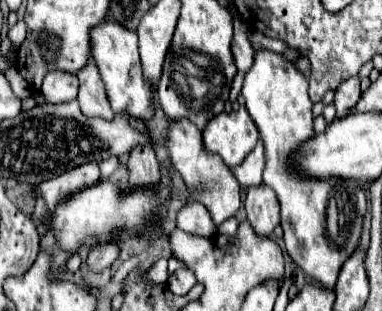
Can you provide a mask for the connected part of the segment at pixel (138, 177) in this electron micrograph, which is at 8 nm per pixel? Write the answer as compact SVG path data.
M136 145L130 151L130 159L126 165L130 169L130 183L126 185L128 189L152 187L160 181L156 153L154 153L154 147L150 145Z

